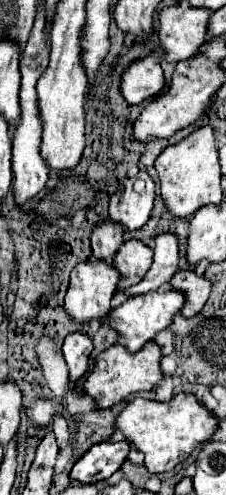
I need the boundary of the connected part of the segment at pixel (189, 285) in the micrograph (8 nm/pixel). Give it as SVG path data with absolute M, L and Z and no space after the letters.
M184 269L174 273L174 279L170 279L170 289L182 291L186 295L182 315L194 317L200 313L202 305L210 295L210 281L204 279L204 275L196 275L192 269Z

